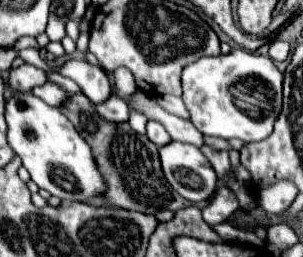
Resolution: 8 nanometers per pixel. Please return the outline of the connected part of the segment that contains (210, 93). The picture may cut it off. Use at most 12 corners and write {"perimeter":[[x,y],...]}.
{"perimeter":[[247,50],[183,70],[201,134],[259,142],[282,110],[283,74]]}

